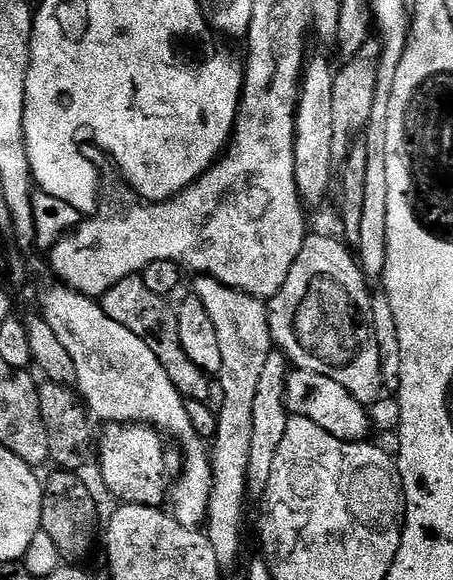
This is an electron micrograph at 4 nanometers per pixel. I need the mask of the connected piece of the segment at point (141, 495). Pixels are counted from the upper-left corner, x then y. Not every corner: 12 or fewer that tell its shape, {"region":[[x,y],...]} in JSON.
{"region":[[143,423],[99,435],[101,479],[121,503],[161,507],[166,440]]}

